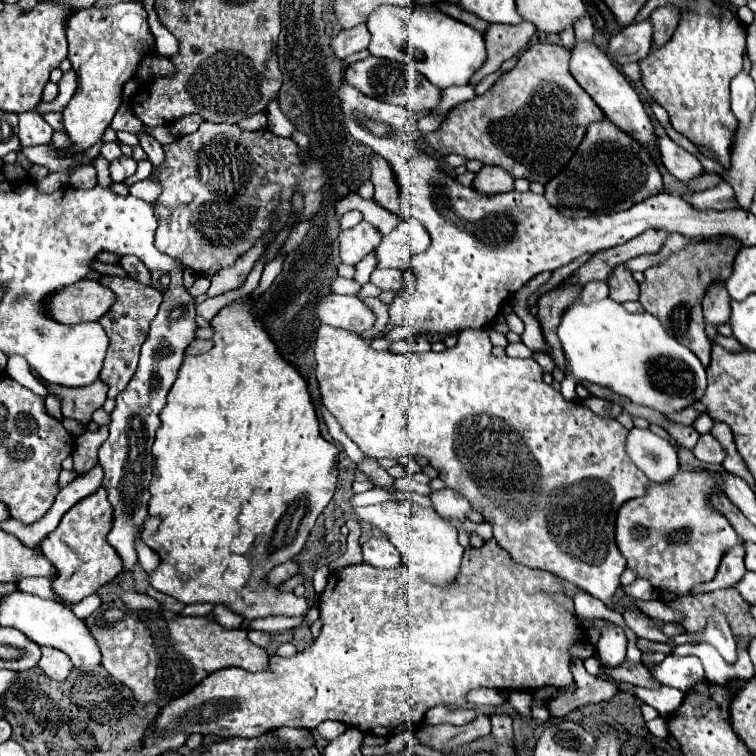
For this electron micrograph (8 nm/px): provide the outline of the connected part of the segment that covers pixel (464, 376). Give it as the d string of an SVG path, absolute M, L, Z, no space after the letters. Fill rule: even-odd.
M319 326L317 342L315 342L315 360L317 360L317 380L323 396L325 408L337 418L343 432L361 448L365 456L371 456L375 460L381 458L401 458L401 456L425 456L429 464L439 472L439 478L447 484L447 488L453 488L455 492L463 494L475 512L483 514L487 522L493 524L493 536L497 538L499 546L505 548L511 558L523 566L539 568L557 574L559 578L575 584L577 588L585 590L587 594L599 598L601 602L609 604L615 596L615 590L621 588L619 578L623 570L627 568L625 556L619 552L615 542L615 518L617 510L633 498L645 496L649 488L647 476L635 468L631 462L625 442L627 442L627 430L613 418L601 418L593 414L587 406L581 402L567 402L561 392L553 390L549 384L543 382L543 370L533 358L509 358L509 356L493 356L493 344L489 342L489 336L485 330L467 330L459 334L459 342L455 348L447 348L443 352L427 352L427 354L393 354L389 350L379 352L371 346L369 340L361 338L353 332L343 332L341 328L331 326Z

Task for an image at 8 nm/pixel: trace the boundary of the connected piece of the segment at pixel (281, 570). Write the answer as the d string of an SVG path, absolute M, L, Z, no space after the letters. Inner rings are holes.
M285 562L285 564L279 564L279 566L275 566L265 578L265 584L267 586L279 586L279 584L283 584L285 580L289 580L295 572L299 570L299 564L297 562Z

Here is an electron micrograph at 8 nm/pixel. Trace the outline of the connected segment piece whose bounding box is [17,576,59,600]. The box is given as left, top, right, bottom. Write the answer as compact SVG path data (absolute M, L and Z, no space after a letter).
M45 576L23 578L23 580L19 580L17 584L19 584L19 590L25 590L25 592L31 592L31 594L37 594L37 596L41 596L41 598L59 600L59 598L51 592L51 580L45 578Z

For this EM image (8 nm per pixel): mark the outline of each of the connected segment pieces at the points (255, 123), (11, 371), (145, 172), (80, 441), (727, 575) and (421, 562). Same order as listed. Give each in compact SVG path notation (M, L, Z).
M267 114L249 116L249 118L245 118L243 122L239 122L239 126L241 126L243 130L263 130L263 128L267 128Z
M11 356L11 358L9 358L5 374L9 374L9 376L11 376L15 382L19 382L21 386L25 386L25 388L33 390L35 394L39 394L41 398L47 398L47 390L45 390L45 386L31 374L29 364L23 362L21 356Z
M143 158L143 160L137 163L137 167L138 168L136 170L136 173L131 176L131 178L125 180L124 184L127 187L131 186L135 182L146 179L150 175L153 168L151 160L149 160L149 158Z
M99 426L99 430L95 430L95 432L87 430L79 438L75 438L73 470L77 470L79 474L85 474L87 470L91 470L97 464L97 452L99 452L101 444L107 440L107 436L109 436L109 426Z
M743 542L733 546L723 558L721 558L721 564L717 568L717 574L711 582L705 582L705 584L699 584L691 590L690 595L696 595L705 592L711 592L713 590L719 590L719 588L731 588L735 582L739 582L743 578L743 574L747 572L745 564L745 546Z
M381 502L365 508L355 508L361 522L371 524L387 536L391 544L401 550L401 563L409 566L411 572L419 572L425 580L435 584L449 584L455 580L465 548L457 540L457 530L437 516L431 508L423 508L411 502Z

